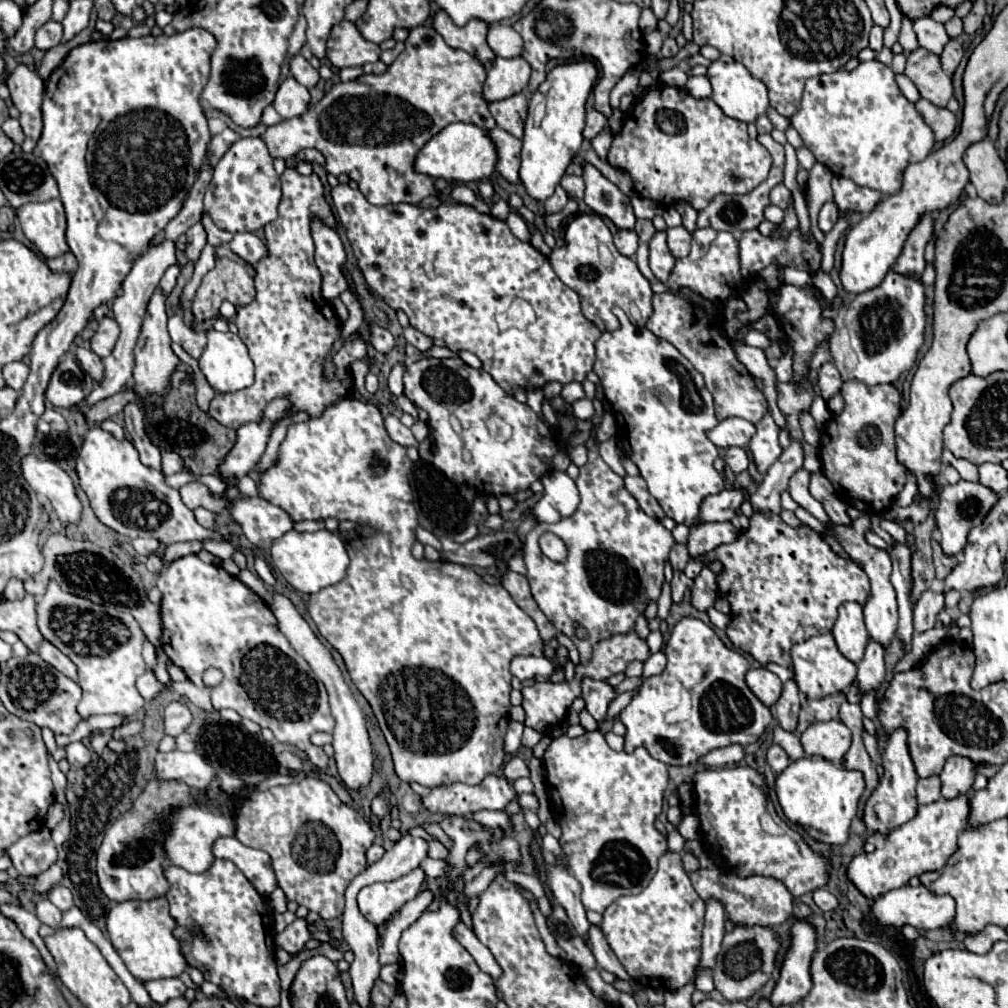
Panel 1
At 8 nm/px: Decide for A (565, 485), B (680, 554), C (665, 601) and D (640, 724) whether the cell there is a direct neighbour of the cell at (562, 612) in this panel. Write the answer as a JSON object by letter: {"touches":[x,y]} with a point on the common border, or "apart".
{"A":{"touches":[572,513]},"B":{"touches":[670,550]},"C":{"touches":[660,591]},"D":"apart"}

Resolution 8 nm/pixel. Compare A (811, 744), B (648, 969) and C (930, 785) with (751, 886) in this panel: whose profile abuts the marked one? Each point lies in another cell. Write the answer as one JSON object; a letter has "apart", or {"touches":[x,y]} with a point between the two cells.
{"A":"apart","B":{"touches":[694,889]},"C":"apart"}

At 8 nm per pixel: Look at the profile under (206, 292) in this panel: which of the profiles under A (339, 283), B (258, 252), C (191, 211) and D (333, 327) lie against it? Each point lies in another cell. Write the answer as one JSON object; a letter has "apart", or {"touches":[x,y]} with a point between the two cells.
{"A":"apart","B":{"touches":[240,256]},"C":"apart","D":{"touches":[255,289]}}

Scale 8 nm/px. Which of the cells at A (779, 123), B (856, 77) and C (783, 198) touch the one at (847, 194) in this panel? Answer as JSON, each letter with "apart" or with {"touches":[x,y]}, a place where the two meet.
{"A":"apart","B":{"touches":[859,184]},"C":"apart"}

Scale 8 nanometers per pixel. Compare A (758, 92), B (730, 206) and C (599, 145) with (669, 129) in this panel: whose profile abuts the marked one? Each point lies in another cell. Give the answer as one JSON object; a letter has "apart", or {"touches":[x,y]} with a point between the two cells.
{"A":{"touches":[727,114]},"B":{"touches":[755,186]},"C":{"touches":[609,148]}}

